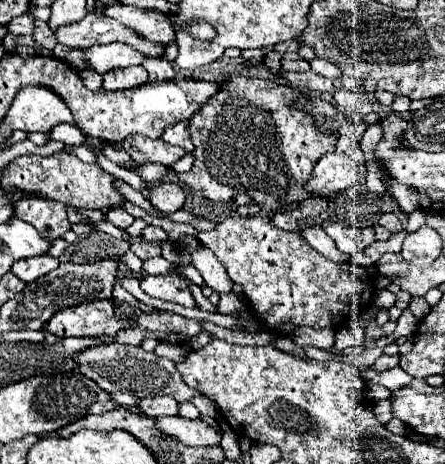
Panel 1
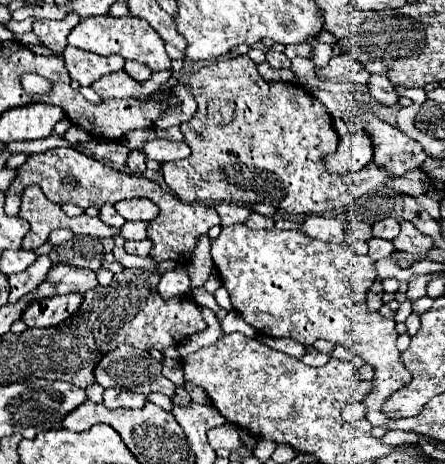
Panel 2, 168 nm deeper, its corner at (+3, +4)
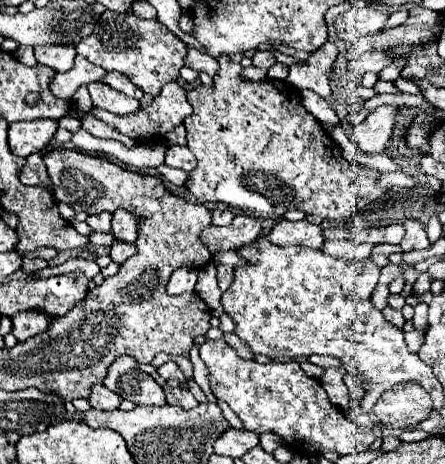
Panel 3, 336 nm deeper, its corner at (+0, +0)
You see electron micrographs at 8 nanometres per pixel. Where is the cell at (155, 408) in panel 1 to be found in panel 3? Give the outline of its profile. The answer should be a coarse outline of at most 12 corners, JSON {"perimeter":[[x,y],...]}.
{"perimeter":[[92,385],[92,409],[114,411],[120,397],[104,385]]}

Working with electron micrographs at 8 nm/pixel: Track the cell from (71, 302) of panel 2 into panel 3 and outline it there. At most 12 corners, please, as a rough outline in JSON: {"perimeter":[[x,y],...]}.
{"perimeter":[[42,313],[12,317],[12,335],[26,341],[50,325]]}

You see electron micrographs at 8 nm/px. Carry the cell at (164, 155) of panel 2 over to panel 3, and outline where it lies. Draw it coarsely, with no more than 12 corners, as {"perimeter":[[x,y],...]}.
{"perimeter":[[170,145],[166,165],[192,171],[196,161],[188,147]]}

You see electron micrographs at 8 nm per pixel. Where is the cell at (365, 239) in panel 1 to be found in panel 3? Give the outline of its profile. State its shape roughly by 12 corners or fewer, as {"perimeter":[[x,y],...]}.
{"perimeter":[[306,219],[274,223],[268,241],[320,249],[322,229]]}

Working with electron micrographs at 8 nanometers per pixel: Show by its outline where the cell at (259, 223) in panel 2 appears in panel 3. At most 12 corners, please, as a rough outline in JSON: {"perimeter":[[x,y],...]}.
{"perimeter":[[236,215],[206,227],[200,241],[214,255],[254,243],[262,225]]}

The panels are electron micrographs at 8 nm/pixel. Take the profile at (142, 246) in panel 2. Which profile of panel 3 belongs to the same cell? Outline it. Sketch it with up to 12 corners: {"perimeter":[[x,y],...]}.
{"perimeter":[[114,243],[110,259],[118,265],[136,253],[134,245]]}

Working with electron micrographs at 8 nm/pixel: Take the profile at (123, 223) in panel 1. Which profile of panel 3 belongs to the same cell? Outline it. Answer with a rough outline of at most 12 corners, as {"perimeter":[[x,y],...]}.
{"perimeter":[[98,213],[86,217],[92,231],[110,233],[112,213]]}

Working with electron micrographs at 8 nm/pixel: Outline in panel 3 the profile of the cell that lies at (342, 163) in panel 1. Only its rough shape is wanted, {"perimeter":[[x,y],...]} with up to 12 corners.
{"perimeter":[[380,105],[354,125],[364,153],[386,149],[396,105]]}

